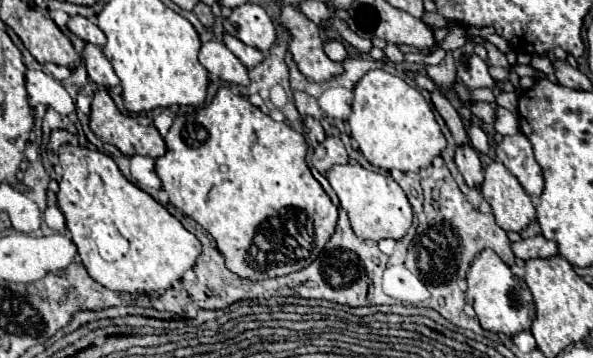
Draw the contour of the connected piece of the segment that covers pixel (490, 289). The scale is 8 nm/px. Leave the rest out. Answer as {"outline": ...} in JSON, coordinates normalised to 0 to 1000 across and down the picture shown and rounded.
{"outline":[[[820,693],[806,709],[806,721],[799,721],[799,732],[793,737],[793,760],[786,771],[786,793],[789,793],[786,821],[816,922],[850,927],[853,939],[867,939],[880,922],[894,922],[901,894],[897,816],[887,799],[887,788],[877,771],[870,771],[833,698]]]}

